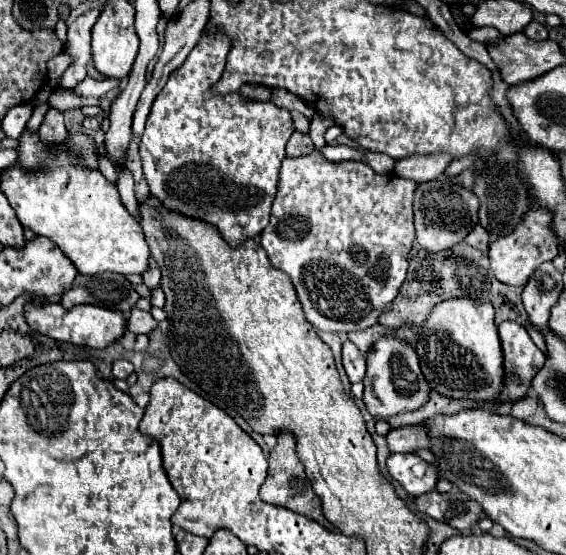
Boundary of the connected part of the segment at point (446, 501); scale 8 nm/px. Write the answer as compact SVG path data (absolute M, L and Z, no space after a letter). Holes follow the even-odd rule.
M453 489L447 495L439 495L437 491L419 495L415 499L415 505L421 513L425 513L441 523L447 523L459 531L471 529L481 515L481 507L475 501L467 499L457 489ZM465 525L471 525L471 527L465 527Z

